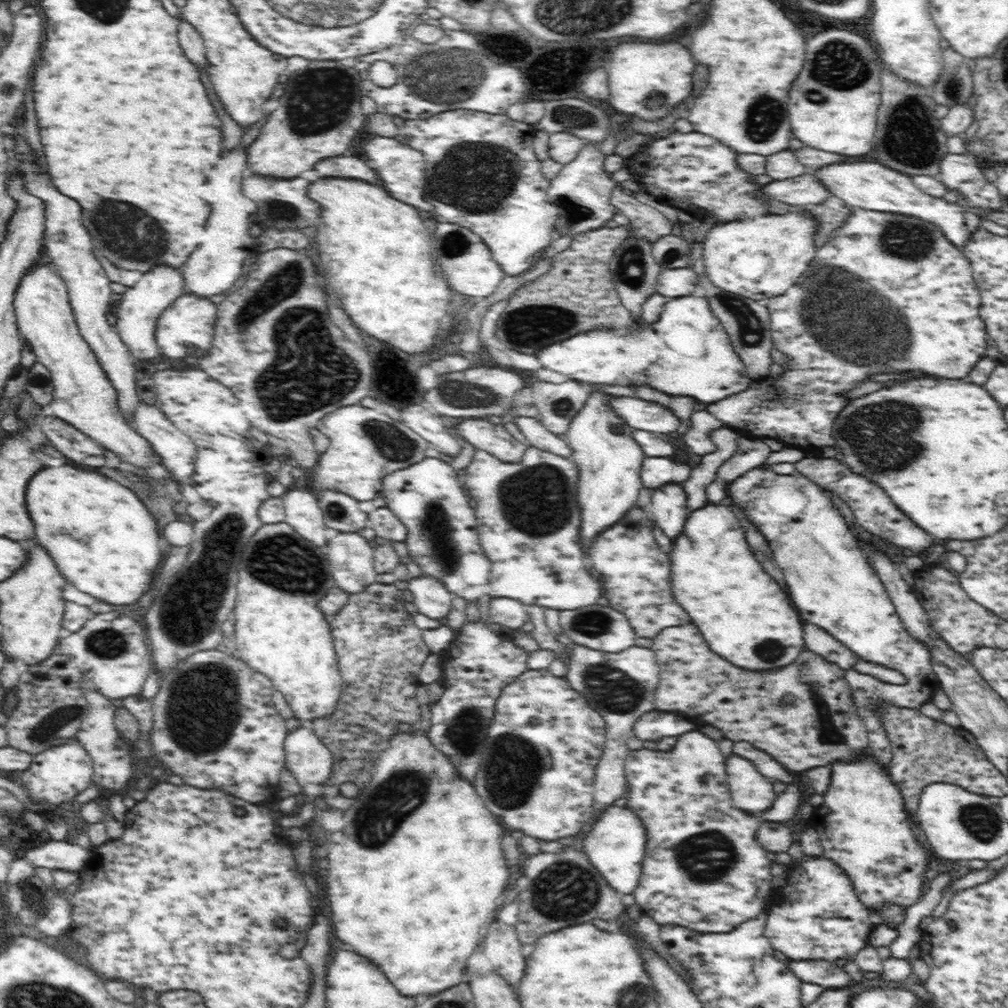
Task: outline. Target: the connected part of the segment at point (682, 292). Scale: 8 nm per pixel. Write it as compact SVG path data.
M691 266L663 270L658 277L656 292L664 297L682 298L692 296L698 283L698 275Z

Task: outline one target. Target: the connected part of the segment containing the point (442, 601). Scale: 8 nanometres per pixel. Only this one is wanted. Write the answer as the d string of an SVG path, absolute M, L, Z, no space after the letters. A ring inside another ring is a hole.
M418 576L407 581L407 589L414 596L412 603L414 603L420 614L434 620L440 620L447 616L454 595L447 592L438 580L433 580L428 576Z

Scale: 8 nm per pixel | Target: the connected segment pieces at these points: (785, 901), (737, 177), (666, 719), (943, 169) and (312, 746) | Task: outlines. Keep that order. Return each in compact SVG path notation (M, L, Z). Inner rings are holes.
M807 856L790 872L787 884L769 911L766 936L772 948L791 960L852 960L869 942L874 925L870 913L855 898L842 868L824 856Z
M674 131L667 137L650 140L638 156L624 159L624 167L629 169L641 190L676 209L714 214L716 222L764 218L772 206L752 196L750 178L738 168L738 155L702 133Z
M651 710L636 722L634 733L642 741L658 742L661 738L680 737L696 726L670 711Z
M946 153L941 160L938 179L948 188L962 192L972 207L994 211L1002 208L997 186L986 180L983 169L971 154Z
M304 725L288 732L283 743L285 767L296 777L303 788L307 785L322 785L330 778L330 750Z

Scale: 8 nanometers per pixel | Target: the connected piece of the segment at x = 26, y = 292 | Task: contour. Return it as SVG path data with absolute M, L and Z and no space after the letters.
M45 260L36 262L19 280L14 292L15 320L19 333L32 346L37 362L46 368L46 378L53 386L52 402L41 408L41 414L57 416L72 424L140 472L158 466L159 462L146 438L137 433L132 424L128 425L123 420L116 389L104 375L90 345L80 335L65 282L57 272L52 272L50 265Z

